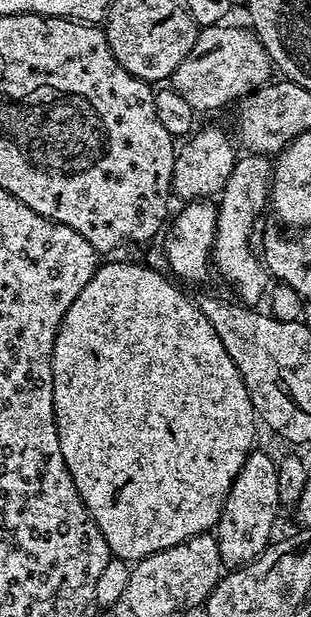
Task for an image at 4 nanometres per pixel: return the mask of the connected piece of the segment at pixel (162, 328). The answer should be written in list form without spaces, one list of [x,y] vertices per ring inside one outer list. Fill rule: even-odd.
[[[135,261],[100,264],[93,279],[85,283],[85,291],[81,291],[81,295],[73,299],[73,307],[65,311],[65,319],[59,324],[51,356],[53,411],[59,428],[61,455],[65,455],[65,467],[69,467],[69,475],[73,475],[73,483],[89,515],[97,523],[101,535],[105,535],[105,543],[109,543],[112,558],[128,563],[145,559],[157,551],[165,551],[177,543],[185,543],[189,538],[202,533],[211,533],[219,523],[229,491],[245,459],[256,448],[257,418],[249,399],[249,391],[241,379],[241,371],[237,371],[233,359],[229,359],[229,351],[225,351],[221,339],[217,339],[217,331],[213,331],[209,319],[201,312],[198,304],[192,298],[190,301],[174,285],[176,282],[170,276],[167,277],[162,277],[157,270],[150,269],[147,265],[138,265]]]

